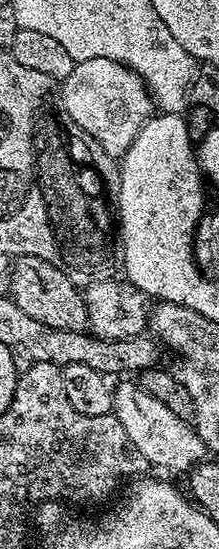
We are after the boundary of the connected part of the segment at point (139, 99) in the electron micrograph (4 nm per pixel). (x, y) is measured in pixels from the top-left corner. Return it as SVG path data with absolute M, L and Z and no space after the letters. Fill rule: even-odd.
M106 57L79 60L74 73L70 73L70 77L66 77L59 84L59 89L60 100L66 113L70 113L70 117L74 117L74 122L82 125L82 129L86 129L86 133L90 133L90 137L94 137L94 141L102 145L105 153L113 157L123 157L128 152L144 124L154 115L154 100L144 76L130 69L125 63L110 61Z

